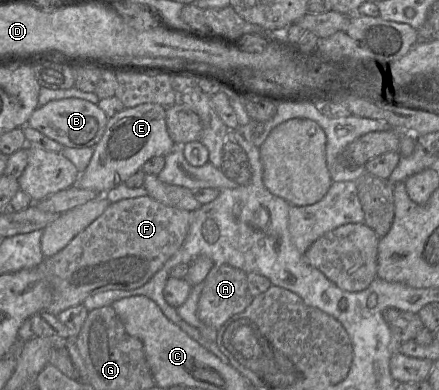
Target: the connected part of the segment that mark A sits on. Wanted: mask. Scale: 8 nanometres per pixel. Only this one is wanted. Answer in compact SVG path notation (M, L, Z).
M214 265L203 281L198 301L198 317L218 330L252 302L247 273L230 265Z

